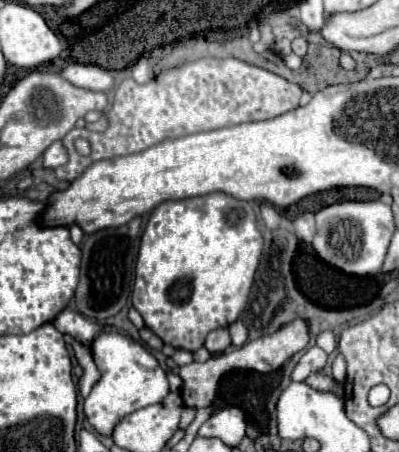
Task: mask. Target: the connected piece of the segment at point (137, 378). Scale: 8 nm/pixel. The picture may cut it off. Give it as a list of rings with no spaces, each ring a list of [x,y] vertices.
[[[101,332],[91,344],[91,352],[101,378],[85,398],[85,416],[101,436],[111,436],[113,426],[121,418],[149,404],[157,404],[169,394],[165,370],[159,366],[157,358],[131,336],[119,332]]]

